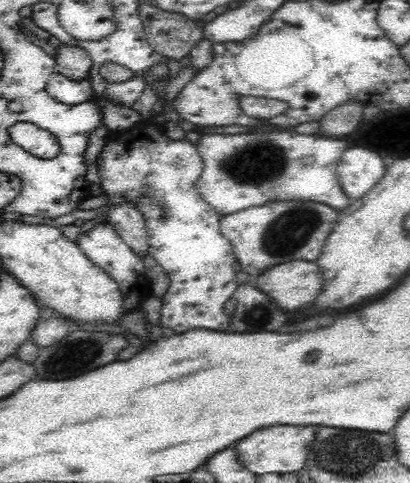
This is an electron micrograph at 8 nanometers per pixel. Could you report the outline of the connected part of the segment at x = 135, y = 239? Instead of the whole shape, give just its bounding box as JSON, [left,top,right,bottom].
[105,202,149,258]

